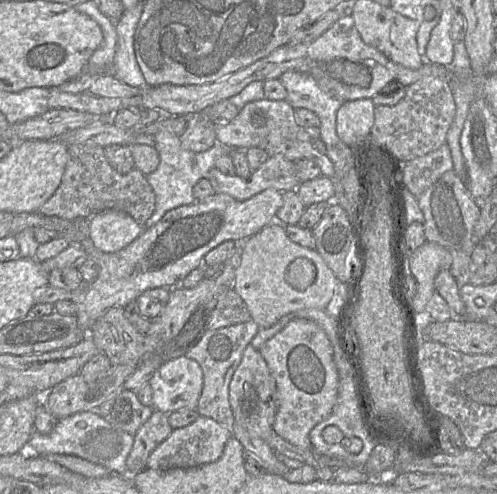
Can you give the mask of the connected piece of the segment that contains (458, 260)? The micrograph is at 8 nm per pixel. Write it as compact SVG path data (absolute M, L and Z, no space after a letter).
M454 169L442 174L417 199L424 215L426 241L436 243L451 253L452 264L449 271L460 288L469 283L469 265L476 246L473 242L474 228L480 216L479 204Z

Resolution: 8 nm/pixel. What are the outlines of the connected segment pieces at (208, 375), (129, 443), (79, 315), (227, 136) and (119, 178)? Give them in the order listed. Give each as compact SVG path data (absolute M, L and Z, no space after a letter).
M252 320L216 330L208 330L200 341L184 355L195 360L203 373L202 392L196 411L203 417L212 418L230 432L235 418L229 403L229 384L241 362L245 348L259 330L260 327Z
M86 411L59 419L49 434L34 431L21 452L28 455L72 455L109 469L114 475L127 476L126 460L134 444L134 435L121 431L96 411Z
M268 188L248 200L238 201L226 194L215 193L204 201L194 201L168 211L163 218L145 229L127 247L114 253L97 250L90 238L81 242L89 257L99 265L99 274L91 283L82 282L73 291L43 286L33 293L35 304L53 304L70 300L77 306L75 314L78 325L87 336L94 322L108 309L125 308L145 291L154 288L178 287L181 281L194 269L203 264L204 256L225 241L244 242L264 227L270 225L277 211L283 205L283 192Z
M262 99L247 103L240 109L238 115L226 124L216 124L216 139L222 144L233 149L246 150L251 147L262 148L270 155L282 155L291 161L301 159L310 159L314 161L321 169L322 175L332 178L335 172L335 166L327 154L318 151L312 142L320 138L319 128L303 128L297 123L295 118L295 109L286 100Z
M80 143L68 146L67 164L61 183L38 213L66 220L89 220L94 214L119 210L143 226L153 215L155 205L154 191L141 171L135 167L127 174L120 174L109 164L104 147Z

